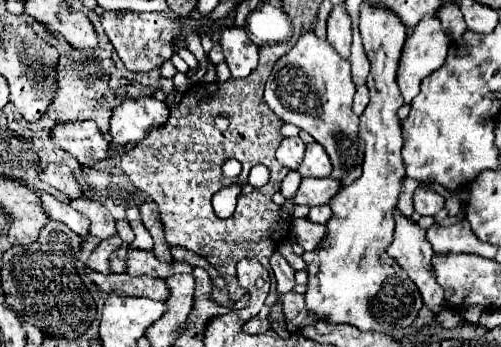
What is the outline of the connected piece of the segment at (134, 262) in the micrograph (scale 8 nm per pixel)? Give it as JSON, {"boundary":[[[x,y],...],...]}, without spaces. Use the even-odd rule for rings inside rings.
{"boundary":[[[129,250],[127,258],[127,274],[131,276],[141,276],[141,274],[149,274],[153,278],[167,278],[173,274],[191,274],[191,266],[183,264],[181,260],[173,260],[173,264],[161,262],[153,256],[153,252],[147,250]]]}

